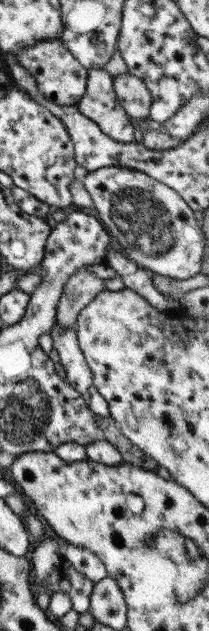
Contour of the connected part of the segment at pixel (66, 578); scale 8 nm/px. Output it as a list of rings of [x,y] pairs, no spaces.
[[[48,531],[44,540],[33,546],[29,558],[33,565],[32,574],[36,576],[34,589],[36,590],[35,593],[38,593],[38,586],[47,586],[50,594],[65,592],[65,595],[70,597],[73,604],[72,614],[80,615],[89,611],[91,594],[95,584],[82,573],[71,570],[72,565],[70,565],[70,562],[64,557],[64,553],[62,553],[63,544],[62,539]]]

